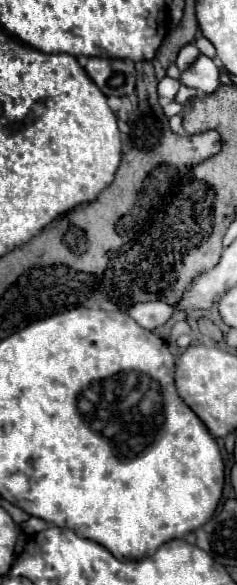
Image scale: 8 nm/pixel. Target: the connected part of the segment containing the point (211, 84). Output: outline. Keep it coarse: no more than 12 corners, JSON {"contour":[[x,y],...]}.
{"contour":[[200,53],[180,73],[186,87],[212,93],[220,85],[220,67]]}

